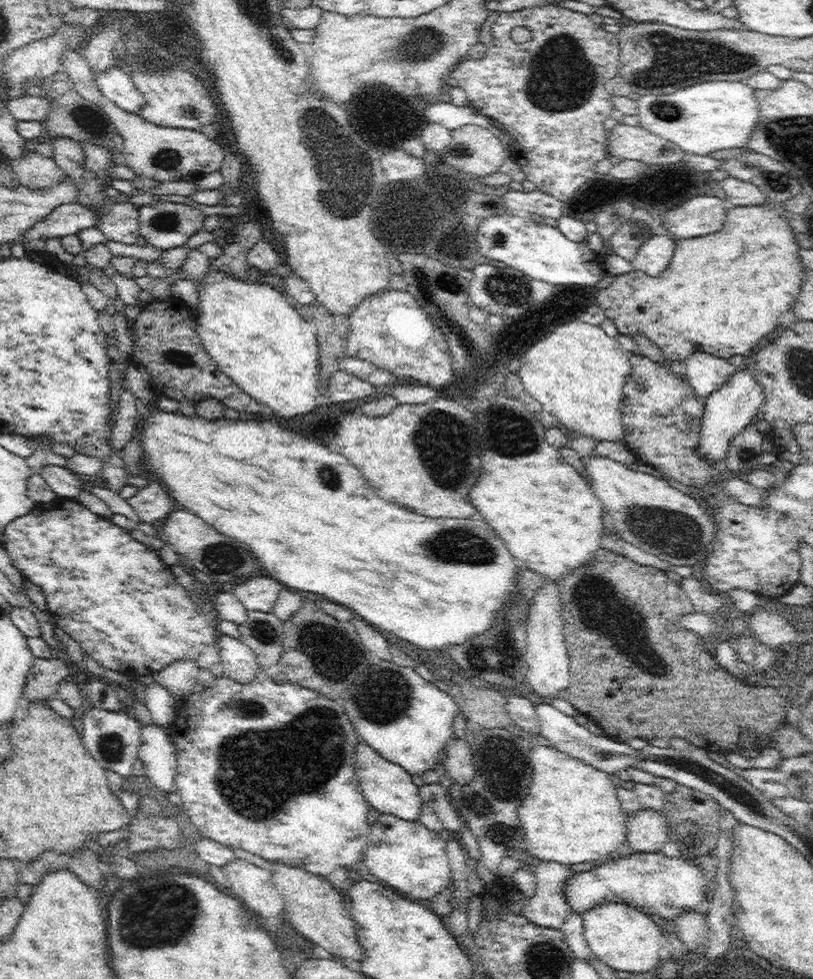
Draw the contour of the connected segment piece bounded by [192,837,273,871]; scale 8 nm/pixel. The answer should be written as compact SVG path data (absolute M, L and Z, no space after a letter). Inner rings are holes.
M202 837L200 842L195 844L196 846L192 846L192 850L202 858L205 864L212 864L212 866L217 866L222 869L223 866L230 864L230 862L234 862L234 860L247 860L250 864L260 866L260 868L266 871L273 870L271 862L251 852L232 849L206 837Z

